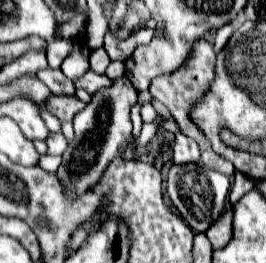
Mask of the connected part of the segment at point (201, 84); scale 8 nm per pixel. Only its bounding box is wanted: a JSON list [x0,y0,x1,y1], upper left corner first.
[149,37,231,176]

